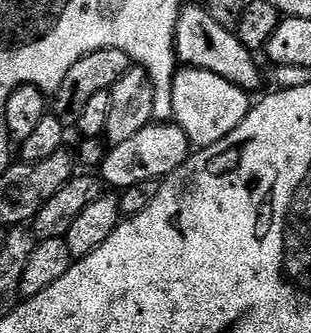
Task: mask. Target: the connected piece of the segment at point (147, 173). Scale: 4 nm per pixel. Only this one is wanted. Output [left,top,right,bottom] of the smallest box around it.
[99,120,191,192]

